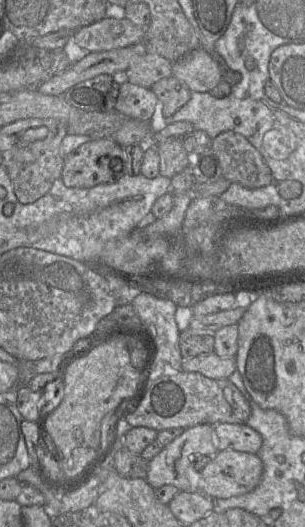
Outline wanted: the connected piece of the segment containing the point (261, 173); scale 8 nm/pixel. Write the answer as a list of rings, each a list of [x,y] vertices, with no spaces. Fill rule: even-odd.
[[[226,131],[213,139],[222,177],[248,189],[265,187],[272,182],[271,170],[261,153],[241,134]]]

